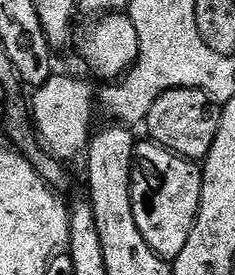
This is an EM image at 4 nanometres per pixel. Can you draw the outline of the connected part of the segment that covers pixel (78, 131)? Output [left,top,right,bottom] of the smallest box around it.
[32,75,94,162]

